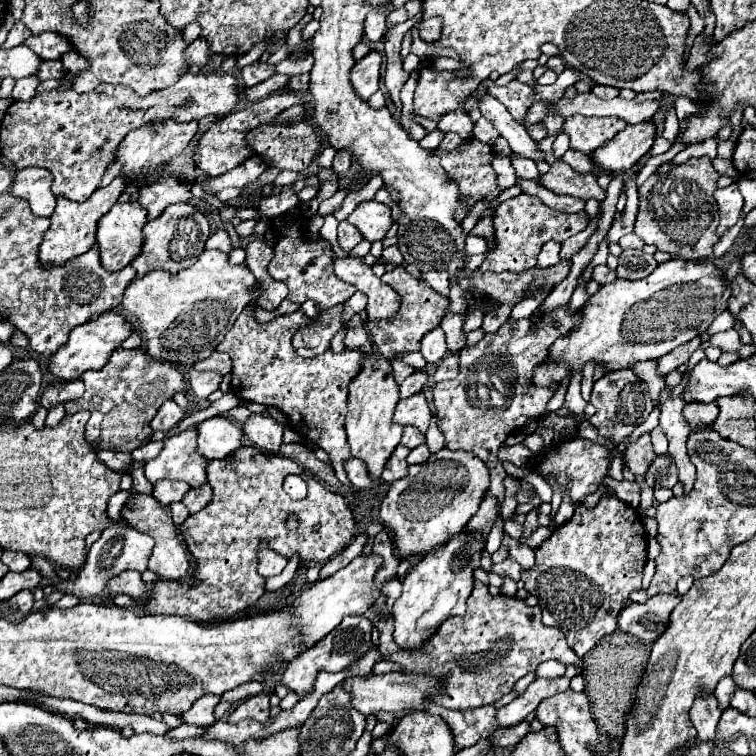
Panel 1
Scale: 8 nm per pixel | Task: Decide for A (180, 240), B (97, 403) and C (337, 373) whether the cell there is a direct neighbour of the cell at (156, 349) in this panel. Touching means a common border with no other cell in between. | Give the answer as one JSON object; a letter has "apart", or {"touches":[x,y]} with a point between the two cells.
{"A":{"touches":[168,270]},"B":{"touches":[161,359]},"C":{"touches":[233,323]}}

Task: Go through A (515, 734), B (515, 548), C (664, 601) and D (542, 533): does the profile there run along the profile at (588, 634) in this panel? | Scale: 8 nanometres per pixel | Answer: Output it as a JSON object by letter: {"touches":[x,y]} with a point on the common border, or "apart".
{"A":"apart","B":{"touches":[534,560]},"C":{"touches":[617,617]},"D":{"touches":[544,540]}}

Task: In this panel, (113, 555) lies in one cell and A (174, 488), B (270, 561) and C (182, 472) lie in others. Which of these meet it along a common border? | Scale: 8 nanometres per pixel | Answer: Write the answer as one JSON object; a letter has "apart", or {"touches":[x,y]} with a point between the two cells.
{"A":"apart","B":"apart","C":"apart"}

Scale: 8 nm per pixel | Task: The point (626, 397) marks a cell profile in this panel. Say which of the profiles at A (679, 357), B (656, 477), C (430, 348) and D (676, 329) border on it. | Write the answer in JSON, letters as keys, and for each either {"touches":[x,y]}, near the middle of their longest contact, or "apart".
{"A":"apart","B":"apart","C":"apart","D":{"touches":[616,370]}}

